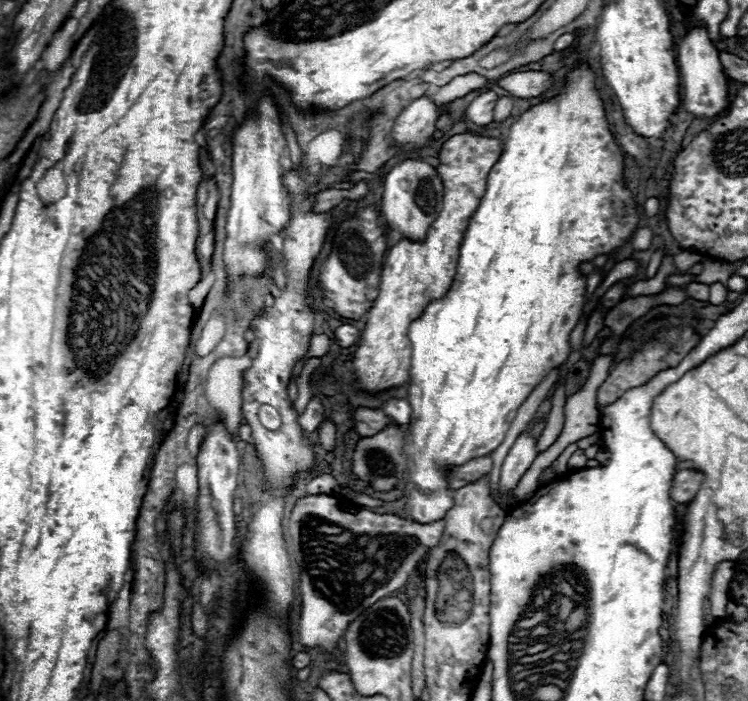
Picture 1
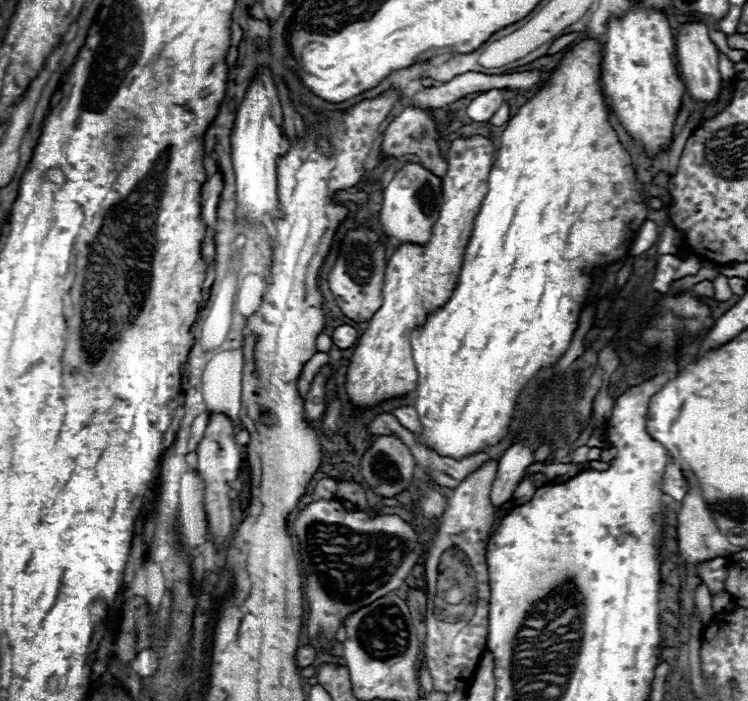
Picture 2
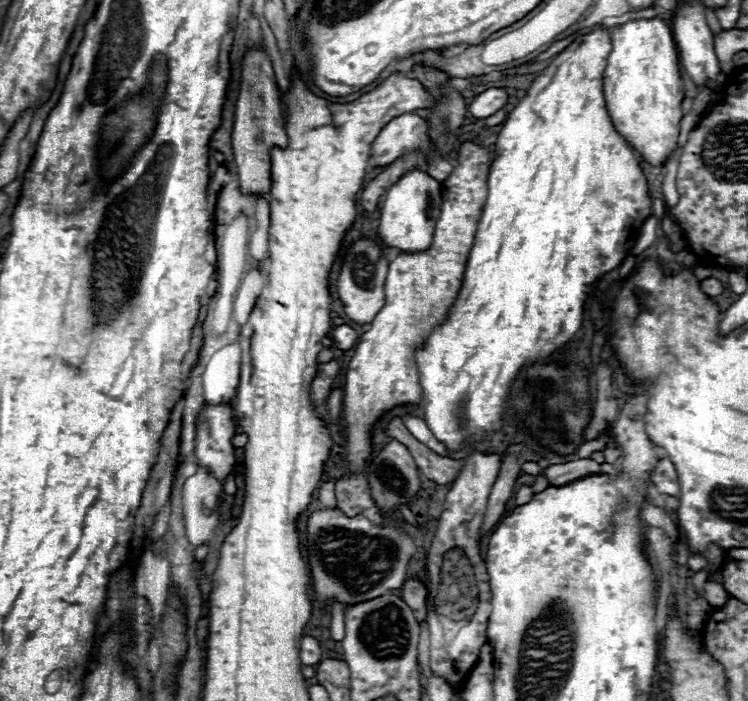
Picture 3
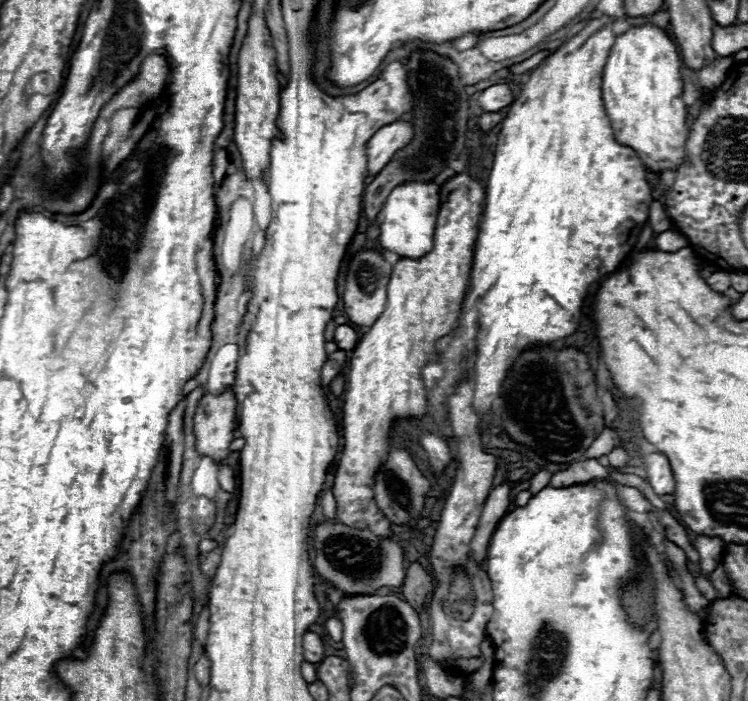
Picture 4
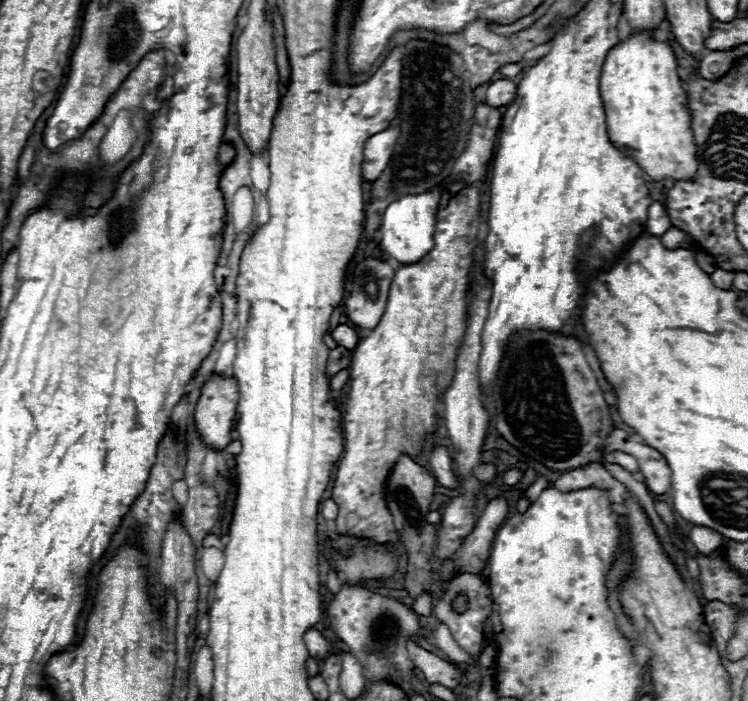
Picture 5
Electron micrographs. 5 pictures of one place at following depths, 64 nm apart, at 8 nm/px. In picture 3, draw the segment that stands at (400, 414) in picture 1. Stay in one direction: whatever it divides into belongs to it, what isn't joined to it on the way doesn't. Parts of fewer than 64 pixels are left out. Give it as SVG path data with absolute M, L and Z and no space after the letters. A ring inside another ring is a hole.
M404 414L404 416L402 416L402 422L406 424L406 428L408 428L418 440L422 440L422 444L426 444L428 448L432 448L432 450L438 452L440 456L446 456L446 454L448 454L446 448L444 448L444 444L440 444L438 440L434 440L432 432L426 428L426 424L424 424L422 418L416 418L416 416L412 416L412 414Z

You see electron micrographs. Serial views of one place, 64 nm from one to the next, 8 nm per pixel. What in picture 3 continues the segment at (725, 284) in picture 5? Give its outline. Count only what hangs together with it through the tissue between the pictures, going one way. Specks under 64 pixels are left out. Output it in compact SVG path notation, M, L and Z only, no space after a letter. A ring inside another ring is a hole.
M706 278L700 282L700 288L708 294L708 296L718 296L722 294L722 284L716 278Z

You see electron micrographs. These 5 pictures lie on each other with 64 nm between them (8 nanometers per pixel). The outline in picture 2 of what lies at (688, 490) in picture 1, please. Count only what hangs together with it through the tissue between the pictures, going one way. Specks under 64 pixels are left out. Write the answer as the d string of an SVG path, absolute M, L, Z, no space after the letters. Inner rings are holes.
M670 462L664 472L664 492L674 500L682 500L688 494L688 490L690 490L688 480L680 470L676 470L676 464Z

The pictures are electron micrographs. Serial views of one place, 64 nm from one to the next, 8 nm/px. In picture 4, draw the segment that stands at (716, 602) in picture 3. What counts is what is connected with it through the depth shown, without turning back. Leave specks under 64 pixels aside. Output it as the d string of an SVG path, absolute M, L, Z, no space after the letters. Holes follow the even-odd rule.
M695 574L695 582L697 588L702 592L702 594L709 601L712 602L718 598L716 589L712 586L712 584L707 579L700 576L699 574Z

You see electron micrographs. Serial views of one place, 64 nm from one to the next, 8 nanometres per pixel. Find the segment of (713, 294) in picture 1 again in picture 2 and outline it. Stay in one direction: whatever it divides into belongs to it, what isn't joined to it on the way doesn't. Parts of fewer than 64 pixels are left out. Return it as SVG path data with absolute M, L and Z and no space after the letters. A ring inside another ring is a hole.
M721 275L713 281L714 285L714 296L713 299L716 301L726 301L732 296L730 287L728 286L728 278Z

